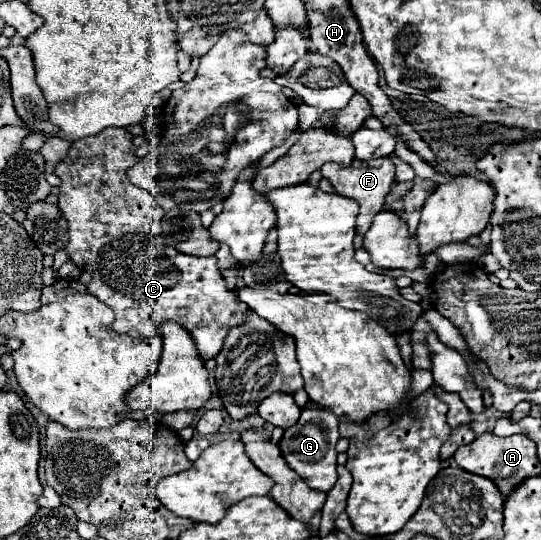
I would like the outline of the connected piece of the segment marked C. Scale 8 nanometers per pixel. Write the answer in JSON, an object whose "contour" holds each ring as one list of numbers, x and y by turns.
{"contour":[[103,129,95,137,75,141,67,157,55,167,55,175,59,175,63,181,59,187,61,193,57,207,61,207,61,213,69,223,69,243,65,251,81,271,91,273,93,279,87,285,87,291,113,309,115,321,109,325,111,331,125,333,129,337,149,337,151,329,157,329,165,321,175,321,191,333,201,359,213,359,221,351,227,331,233,325,243,323,247,305,241,303,233,291,227,291,215,257,191,257,179,251,155,251,151,239,159,235,161,217,165,211,157,205,151,193,131,185,127,179,127,169,139,161,135,157,131,139,133,135,129,135,127,129]]}

